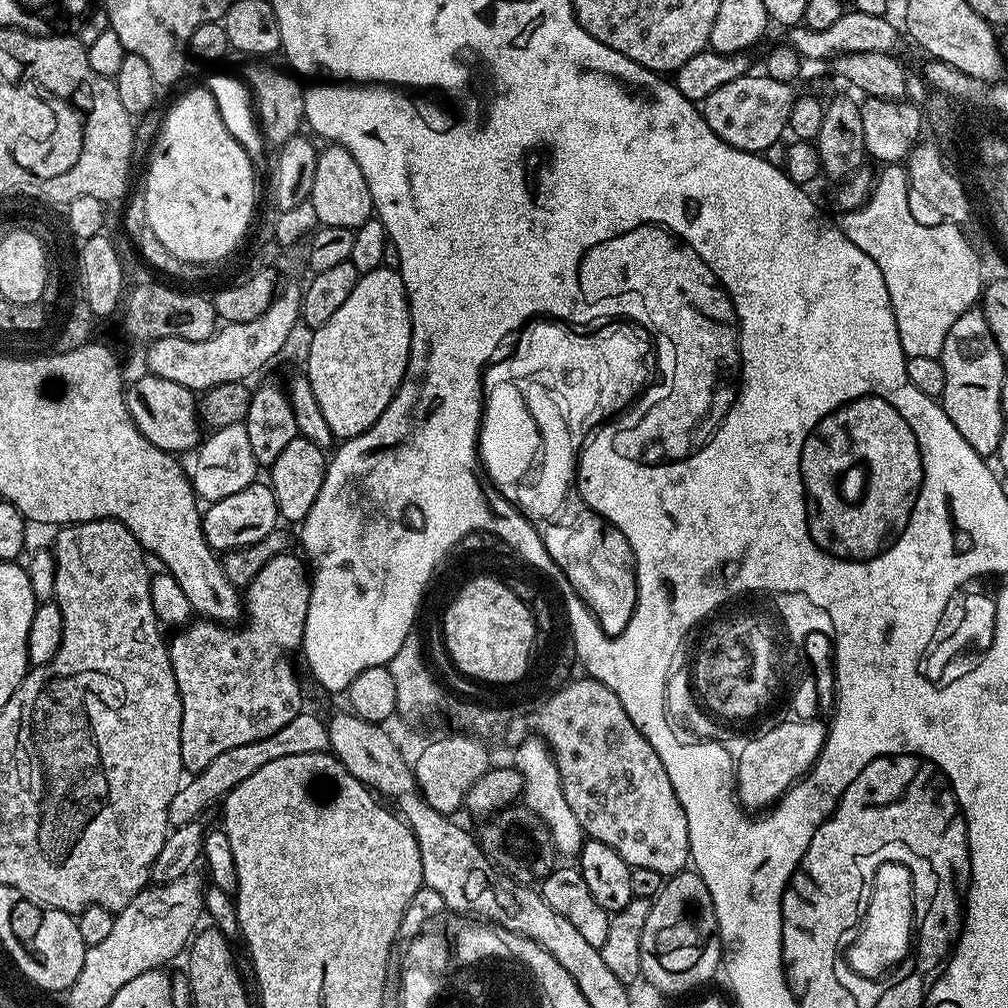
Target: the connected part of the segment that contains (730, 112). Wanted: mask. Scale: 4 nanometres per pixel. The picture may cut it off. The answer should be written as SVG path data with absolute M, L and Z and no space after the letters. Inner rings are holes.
M763 74L734 78L734 82L726 82L726 86L714 90L714 94L710 94L702 101L704 121L710 126L710 130L714 130L714 134L718 134L718 138L722 138L722 142L743 152L767 153L767 148L774 147L779 142L780 135L788 128L790 110L797 98L797 93L792 90L794 90L792 84L783 84Z

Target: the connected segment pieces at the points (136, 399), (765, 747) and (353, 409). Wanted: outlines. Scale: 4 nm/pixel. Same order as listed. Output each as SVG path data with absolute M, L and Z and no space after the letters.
M143 374L126 388L126 399L130 418L134 418L134 426L142 435L154 442L163 452L183 454L191 452L201 443L202 421L198 411L198 396L186 386L178 386L178 382L169 382L167 378L158 378L151 374Z
M823 719L785 720L786 722L768 729L760 736L751 737L750 746L744 749L742 762L748 762L748 750L750 764L740 766L740 788L744 800L758 807L759 811L775 804L800 777L804 776L819 760L821 748L827 743L827 723Z
M381 266L374 269L373 272L363 273L358 283L354 286L350 298L346 298L343 306L331 316L330 322L326 322L321 328L315 329L311 336L312 341L308 344L308 369L306 369L306 375L310 386L314 390L314 398L318 398L318 407L321 408L323 416L326 417L326 422L330 426L333 437L337 441L343 442L362 434L366 430L370 430L370 426L374 426L374 422L378 422L382 410L386 410L386 406L390 406L390 402L394 398L394 394L408 369L408 355L412 349L412 319L408 313L408 291L404 288L399 271L395 268Z

